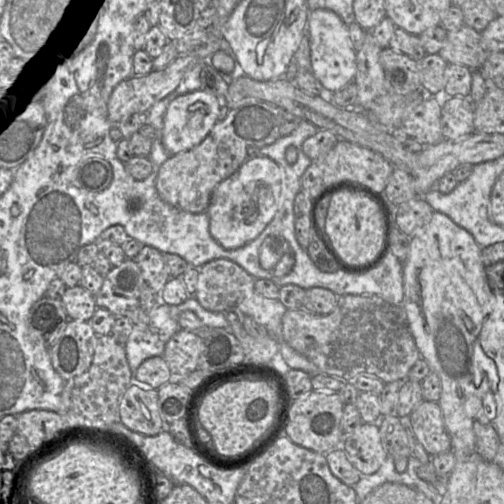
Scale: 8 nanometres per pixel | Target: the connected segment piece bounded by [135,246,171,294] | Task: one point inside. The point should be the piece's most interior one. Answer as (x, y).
(151, 261)

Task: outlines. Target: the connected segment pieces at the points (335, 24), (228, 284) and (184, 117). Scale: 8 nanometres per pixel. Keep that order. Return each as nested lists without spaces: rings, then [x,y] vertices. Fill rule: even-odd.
[[[316,9],[309,12],[307,36],[310,46],[310,72],[319,81],[327,94],[333,94],[345,88],[357,71],[356,53],[349,35],[348,25],[335,12]]]
[[[228,259],[212,260],[199,269],[194,297],[212,312],[236,310],[255,291],[256,279]]]
[[[196,90],[175,98],[166,109],[161,131],[161,141],[167,152],[175,155],[199,145],[218,122],[222,105],[222,99],[203,90]]]

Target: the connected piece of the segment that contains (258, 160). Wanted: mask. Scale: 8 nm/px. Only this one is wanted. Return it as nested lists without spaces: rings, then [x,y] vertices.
[[[252,155],[230,177],[220,182],[214,189],[207,209],[209,232],[224,249],[237,249],[257,238],[273,219],[283,188],[283,170],[272,159]]]

